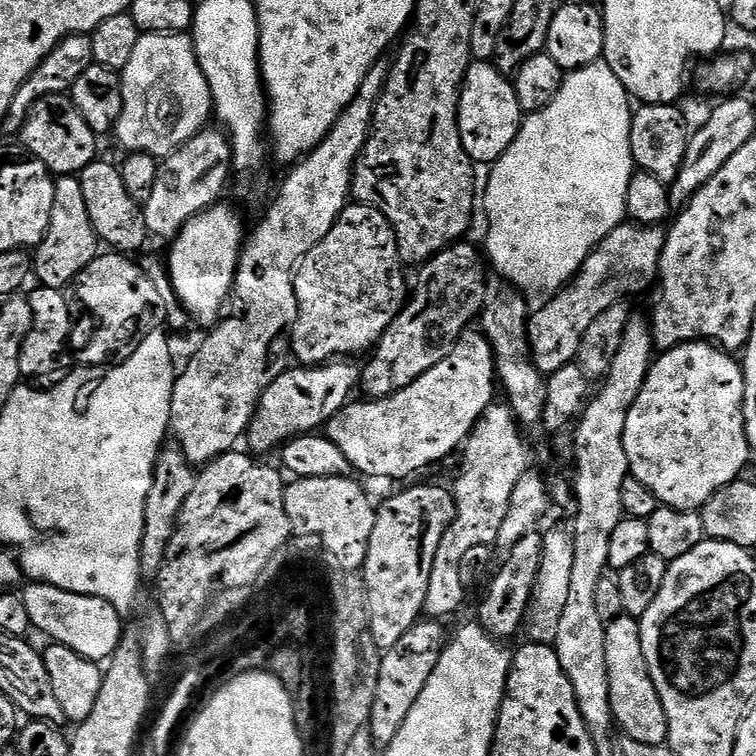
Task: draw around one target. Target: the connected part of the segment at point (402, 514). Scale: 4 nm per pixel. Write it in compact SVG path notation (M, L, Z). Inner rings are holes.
M420 484L392 496L376 510L374 534L370 534L370 546L362 569L362 582L368 591L368 621L370 634L376 647L383 650L394 646L406 630L410 630L421 619L426 602L426 590L430 586L430 570L434 566L434 554L438 554L438 542L456 516L456 498L451 491L435 488L432 484Z

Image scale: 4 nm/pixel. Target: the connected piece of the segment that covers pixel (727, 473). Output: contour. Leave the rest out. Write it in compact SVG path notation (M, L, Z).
M693 342L690 344L679 344L676 348L669 348L663 354L655 357L652 368L648 371L646 382L634 402L630 406L630 414L626 414L626 430L624 431L624 449L628 459L628 470L631 476L646 490L650 490L656 496L657 501L665 508L677 508L694 512L703 508L704 503L710 499L718 490L726 485L733 484L735 480L741 479L744 467L748 464L750 449L748 446L748 435L744 425L744 369L741 361L736 360L735 355L729 354L725 349L712 342Z

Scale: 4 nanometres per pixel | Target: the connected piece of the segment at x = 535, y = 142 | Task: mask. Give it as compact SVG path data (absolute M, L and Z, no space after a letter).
M597 62L567 73L562 90L558 90L558 98L554 98L550 106L531 113L521 123L520 132L506 154L491 165L488 185L482 188L482 208L488 211L486 256L492 261L499 258L503 248L508 252L515 248L520 251L516 264L524 269L515 287L527 294L529 309L546 306L553 294L561 291L580 271L588 255L615 228L625 223L628 214L626 194L634 171L630 150L633 111L628 92L608 64Z

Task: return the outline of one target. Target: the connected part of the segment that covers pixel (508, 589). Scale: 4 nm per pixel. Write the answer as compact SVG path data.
M539 531L526 534L503 557L504 565L496 572L496 577L488 586L488 593L480 604L478 623L489 632L491 636L505 638L512 636L516 631L523 629L526 624L528 607L532 604L532 591L534 582L538 582L538 568L542 566L542 552L544 550L544 537Z

